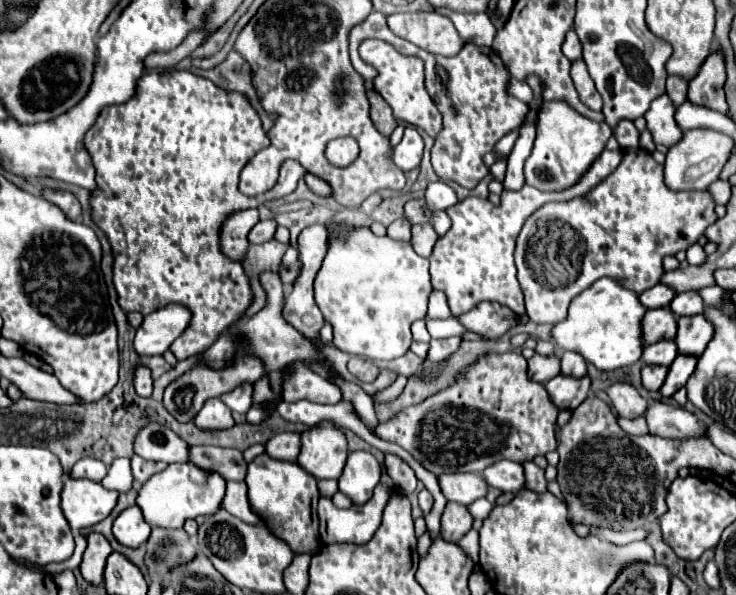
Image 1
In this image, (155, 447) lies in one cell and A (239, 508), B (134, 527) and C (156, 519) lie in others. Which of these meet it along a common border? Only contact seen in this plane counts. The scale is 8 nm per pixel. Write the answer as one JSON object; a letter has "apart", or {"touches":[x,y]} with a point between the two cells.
{"A":"apart","B":"apart","C":{"touches":[178,462]}}

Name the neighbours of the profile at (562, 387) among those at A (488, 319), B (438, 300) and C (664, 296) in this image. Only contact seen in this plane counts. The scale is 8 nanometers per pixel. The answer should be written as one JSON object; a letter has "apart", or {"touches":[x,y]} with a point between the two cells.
{"A":"apart","B":"apart","C":"apart"}

